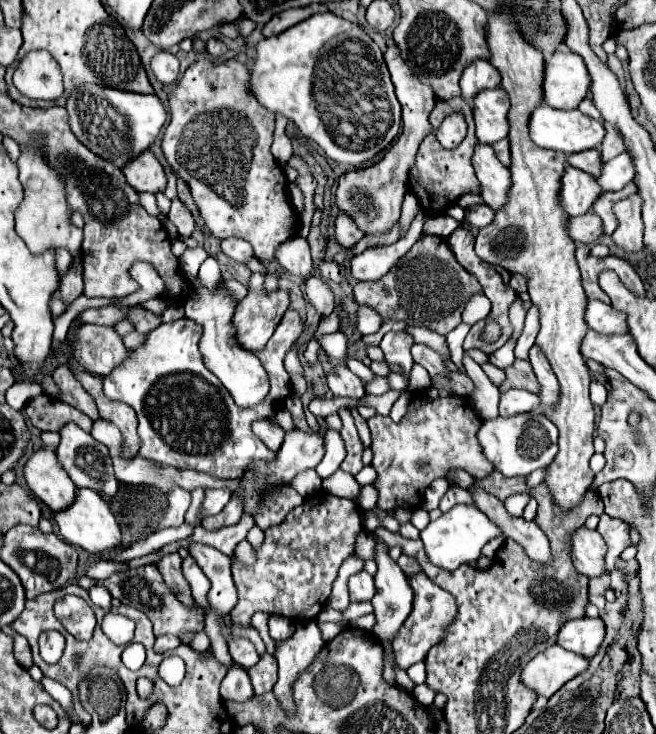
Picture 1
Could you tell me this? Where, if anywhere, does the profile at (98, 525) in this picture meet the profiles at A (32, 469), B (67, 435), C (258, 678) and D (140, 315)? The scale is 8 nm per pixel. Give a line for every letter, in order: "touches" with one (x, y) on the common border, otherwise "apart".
A: touches (68, 503)
B: touches (89, 488)
C: apart
D: apart

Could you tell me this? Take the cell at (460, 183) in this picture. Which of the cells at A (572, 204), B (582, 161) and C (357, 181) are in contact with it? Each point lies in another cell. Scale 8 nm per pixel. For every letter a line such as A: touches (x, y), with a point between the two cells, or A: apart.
A: apart
B: apart
C: touches (421, 142)

